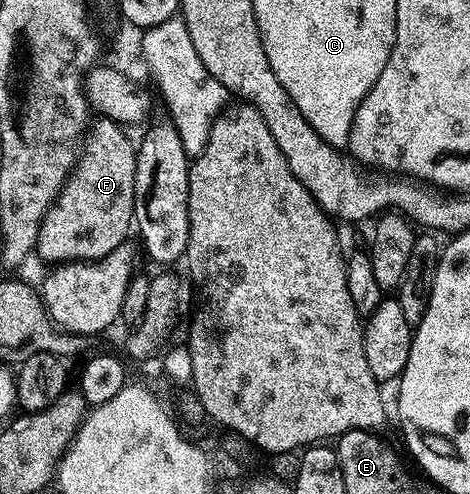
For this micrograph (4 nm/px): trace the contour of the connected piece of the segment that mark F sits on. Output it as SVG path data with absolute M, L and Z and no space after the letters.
M97 118L88 125L85 149L76 157L73 173L43 218L36 255L52 262L102 260L130 239L135 202L137 149L122 125Z

